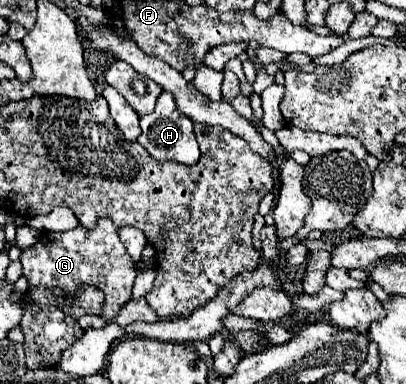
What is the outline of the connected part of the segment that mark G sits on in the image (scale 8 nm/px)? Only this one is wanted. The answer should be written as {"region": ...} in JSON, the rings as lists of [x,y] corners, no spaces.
{"region":[[[99,218],[93,230],[77,226],[67,232],[39,234],[37,242],[21,254],[21,264],[31,286],[57,286],[67,290],[69,296],[73,296],[75,290],[85,282],[101,288],[105,292],[105,310],[101,316],[107,320],[113,320],[119,308],[131,298],[133,280],[137,276],[133,268],[135,264],[117,236],[117,226],[109,218]]]}

